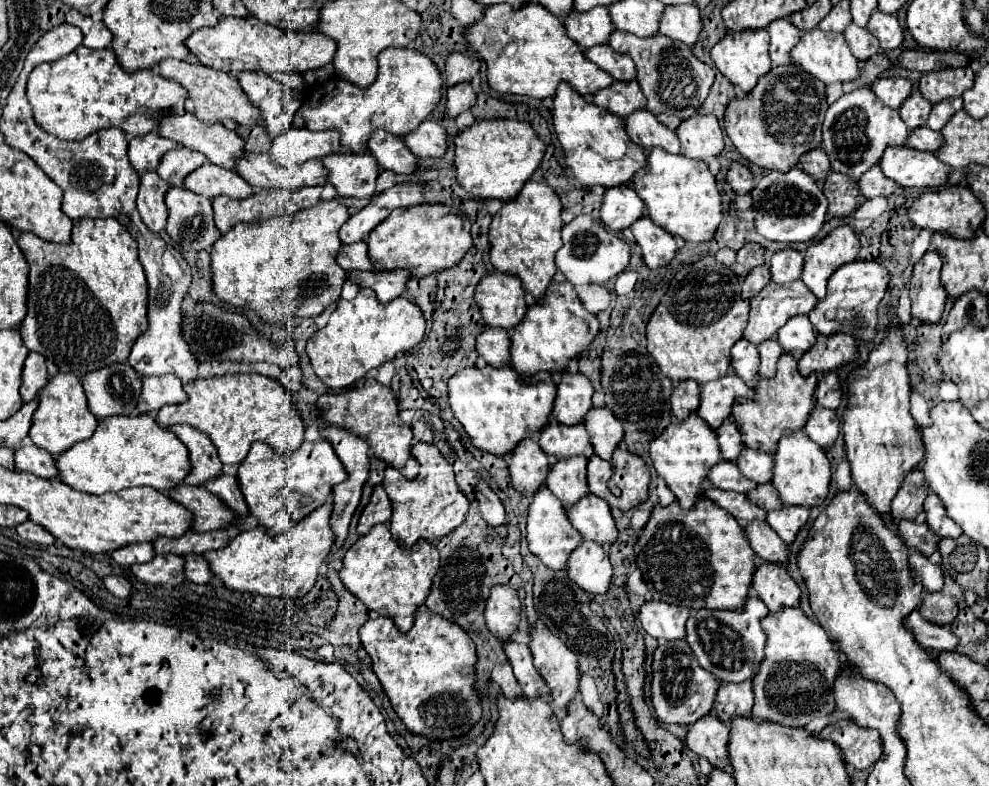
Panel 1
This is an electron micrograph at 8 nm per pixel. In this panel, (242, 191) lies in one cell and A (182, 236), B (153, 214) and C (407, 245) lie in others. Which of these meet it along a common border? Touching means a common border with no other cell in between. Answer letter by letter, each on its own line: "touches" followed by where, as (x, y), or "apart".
A: touches (197, 192)
B: apart
C: apart

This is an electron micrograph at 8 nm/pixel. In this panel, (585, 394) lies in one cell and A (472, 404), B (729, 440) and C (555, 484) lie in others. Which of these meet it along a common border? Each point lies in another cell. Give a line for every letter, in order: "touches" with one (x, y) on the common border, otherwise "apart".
A: touches (554, 399)
B: apart
C: apart

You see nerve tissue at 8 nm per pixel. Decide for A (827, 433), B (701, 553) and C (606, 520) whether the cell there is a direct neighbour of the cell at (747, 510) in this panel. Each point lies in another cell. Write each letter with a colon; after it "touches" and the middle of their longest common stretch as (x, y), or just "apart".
A: apart
B: touches (722, 509)
C: apart

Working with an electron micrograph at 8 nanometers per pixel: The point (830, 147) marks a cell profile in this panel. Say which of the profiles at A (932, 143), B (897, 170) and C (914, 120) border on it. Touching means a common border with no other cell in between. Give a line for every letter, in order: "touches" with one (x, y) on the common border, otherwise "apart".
A: touches (907, 137)
B: touches (889, 146)
C: touches (902, 120)

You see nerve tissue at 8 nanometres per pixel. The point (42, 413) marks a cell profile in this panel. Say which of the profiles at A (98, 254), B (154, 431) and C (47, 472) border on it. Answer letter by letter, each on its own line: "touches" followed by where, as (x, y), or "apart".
A: touches (71, 373)
B: touches (80, 440)
C: touches (44, 449)

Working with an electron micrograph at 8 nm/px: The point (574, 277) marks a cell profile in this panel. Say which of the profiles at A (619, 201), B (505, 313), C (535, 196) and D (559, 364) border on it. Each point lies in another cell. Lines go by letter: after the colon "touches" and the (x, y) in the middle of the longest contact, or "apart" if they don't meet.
A: touches (609, 229)
B: apart
C: touches (559, 249)
D: touches (568, 280)

